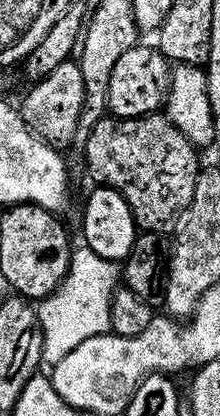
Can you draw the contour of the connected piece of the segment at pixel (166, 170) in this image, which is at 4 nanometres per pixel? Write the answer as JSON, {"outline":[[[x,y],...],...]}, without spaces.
{"outline":[[[106,114],[99,122],[95,122],[83,149],[85,168],[89,171],[90,178],[94,180],[92,183],[113,188],[119,194],[123,194],[133,215],[133,221],[141,232],[166,234],[172,233],[178,227],[187,206],[191,206],[199,171],[197,152],[195,145],[164,114],[150,114],[135,118],[121,118]]]}

